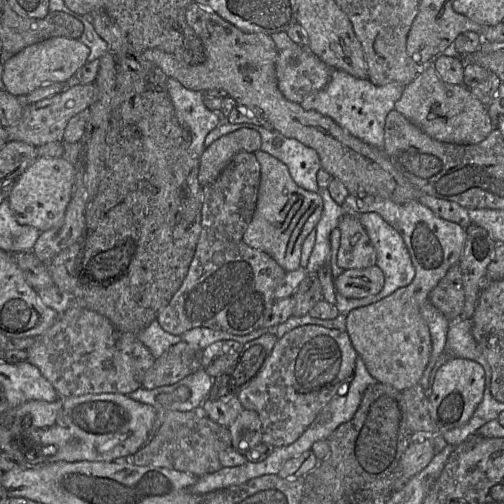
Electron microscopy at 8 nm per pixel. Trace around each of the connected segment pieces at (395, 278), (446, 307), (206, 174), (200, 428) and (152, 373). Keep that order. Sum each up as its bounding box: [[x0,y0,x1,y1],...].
[[335,213,415,314],[429,264,465,322],[198,129,261,186],[126,406,231,477],[142,341,200,389]]

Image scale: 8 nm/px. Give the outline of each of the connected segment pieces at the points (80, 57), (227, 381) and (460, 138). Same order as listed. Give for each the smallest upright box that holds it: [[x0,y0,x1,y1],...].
[[3,37,90,96],[207,333,277,400],[393,65,492,144]]

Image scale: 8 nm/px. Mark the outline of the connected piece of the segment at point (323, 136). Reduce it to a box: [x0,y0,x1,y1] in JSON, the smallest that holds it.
[142,2,425,204]

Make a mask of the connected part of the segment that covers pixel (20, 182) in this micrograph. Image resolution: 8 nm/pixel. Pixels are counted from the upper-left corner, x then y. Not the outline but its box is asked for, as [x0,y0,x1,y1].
[8,157,75,232]

